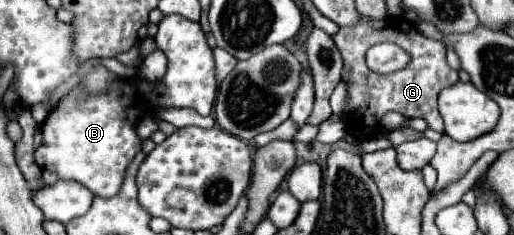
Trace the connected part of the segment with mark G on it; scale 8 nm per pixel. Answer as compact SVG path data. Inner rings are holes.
M362 17L356 27L342 27L334 37L336 47L344 57L344 73L342 79L348 83L350 103L354 107L352 127L356 131L356 121L360 125L360 135L372 135L380 125L380 119L386 111L398 111L404 117L422 117L430 129L444 133L444 123L438 113L438 91L446 85L454 85L458 81L458 71L454 71L446 63L446 47L440 41L432 41L422 37L410 21L404 17L386 17L382 21L372 21ZM382 41L390 41L400 45L404 51L412 55L412 61L406 69L390 75L378 75L366 67L366 51Z

